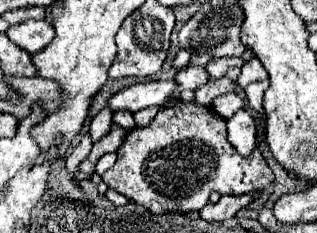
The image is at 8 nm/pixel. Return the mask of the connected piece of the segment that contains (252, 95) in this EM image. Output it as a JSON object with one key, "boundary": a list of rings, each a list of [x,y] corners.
{"boundary":[[[268,80],[264,82],[256,82],[256,84],[250,84],[248,88],[244,88],[244,94],[246,94],[246,100],[248,100],[248,106],[256,112],[264,112],[262,110],[262,100],[264,100],[264,92],[268,88]]]}

